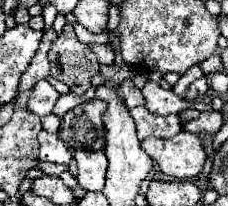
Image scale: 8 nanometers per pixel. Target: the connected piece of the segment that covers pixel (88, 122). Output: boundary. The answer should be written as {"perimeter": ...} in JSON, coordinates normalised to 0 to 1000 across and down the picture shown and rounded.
{"perimeter":[[[399,481],[294,539],[268,587],[259,665],[320,733],[452,733],[461,723],[461,597],[452,539],[469,500]]]}

